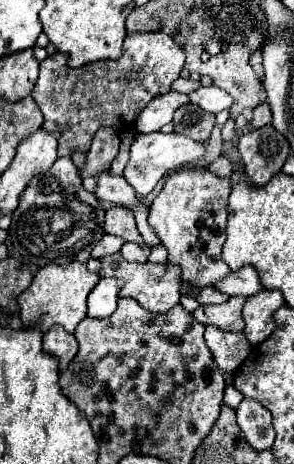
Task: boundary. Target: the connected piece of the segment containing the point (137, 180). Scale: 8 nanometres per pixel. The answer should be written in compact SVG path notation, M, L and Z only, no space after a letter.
M163 132L139 134L129 150L129 162L125 166L123 176L135 188L137 200L141 204L143 196L147 196L161 178L179 170L183 164L189 164L189 162L203 158L203 156L205 156L205 146L201 142L195 142L187 136L183 136L183 134L175 134L175 132L171 132L171 134L163 134Z

